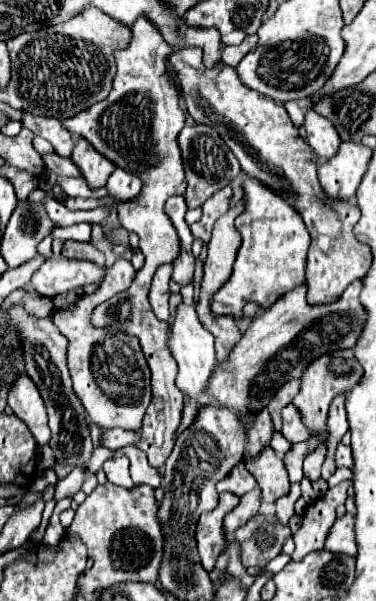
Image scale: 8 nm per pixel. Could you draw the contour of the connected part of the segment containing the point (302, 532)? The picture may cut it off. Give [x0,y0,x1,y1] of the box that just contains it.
[291,480,351,560]

